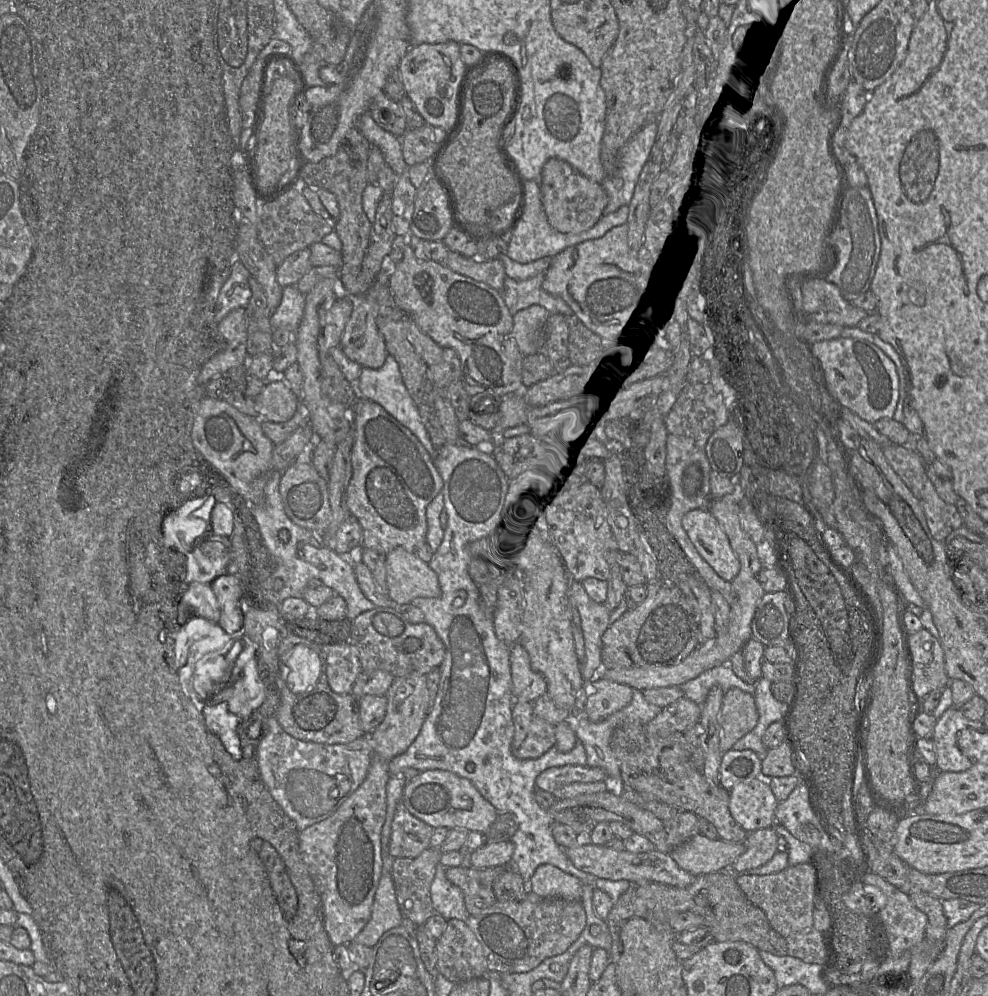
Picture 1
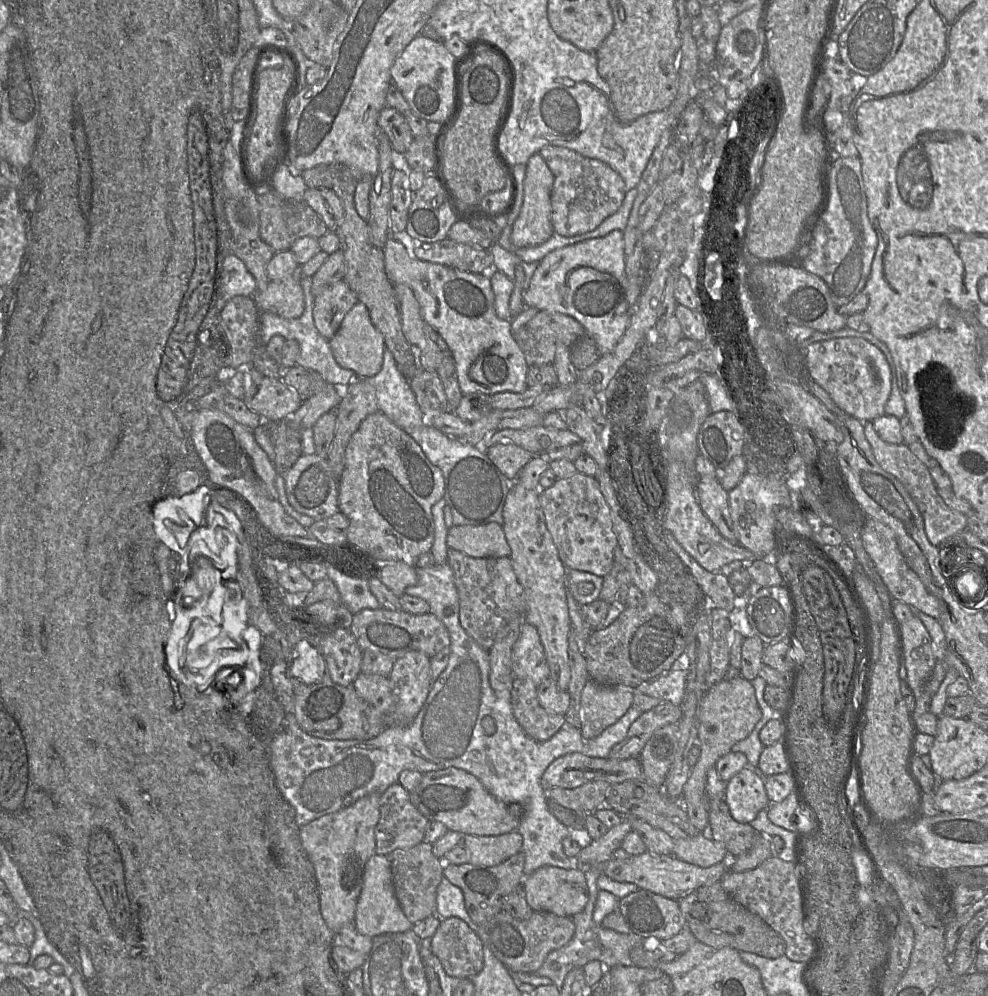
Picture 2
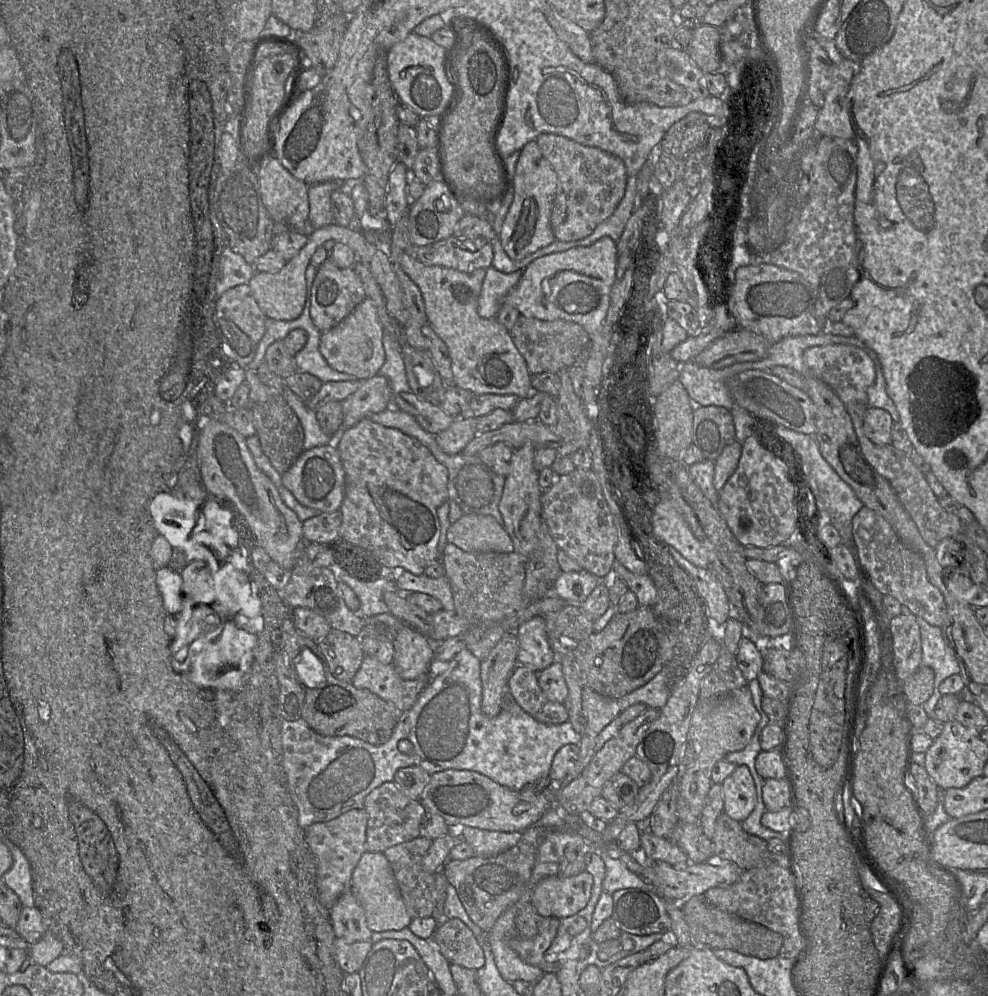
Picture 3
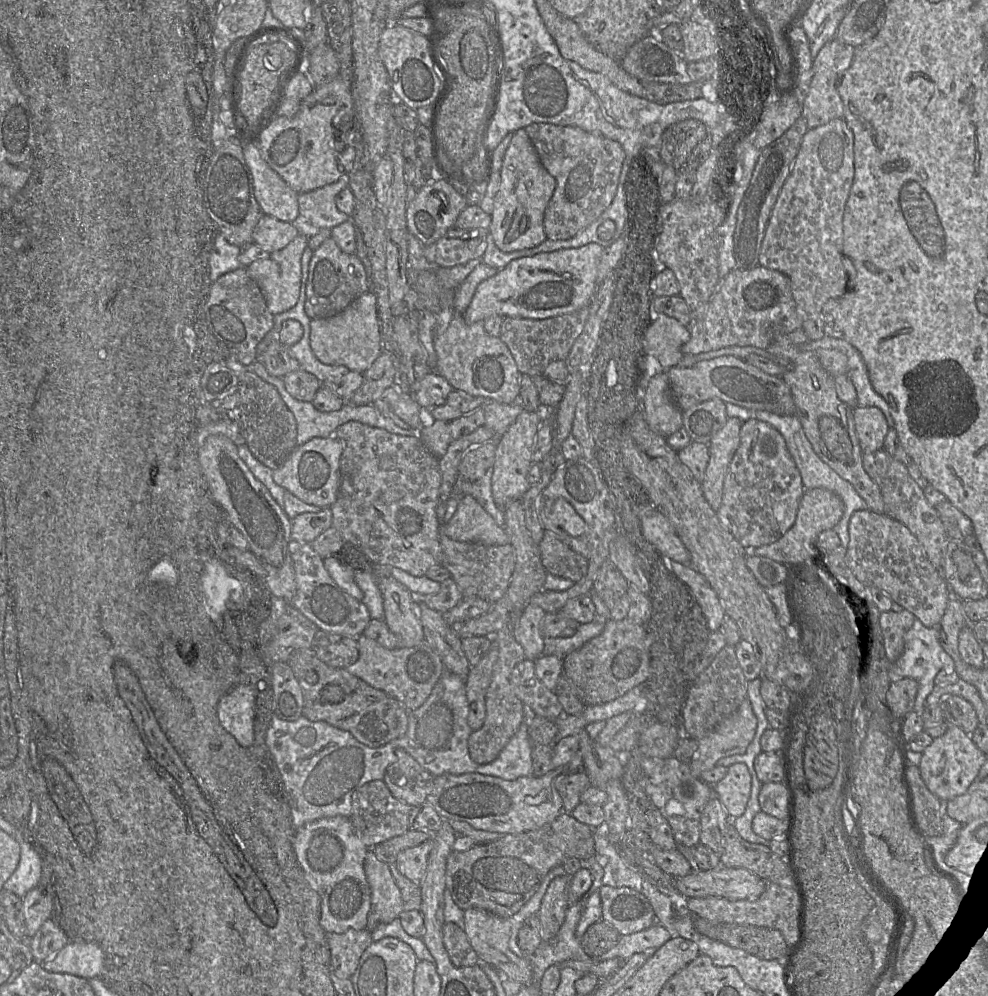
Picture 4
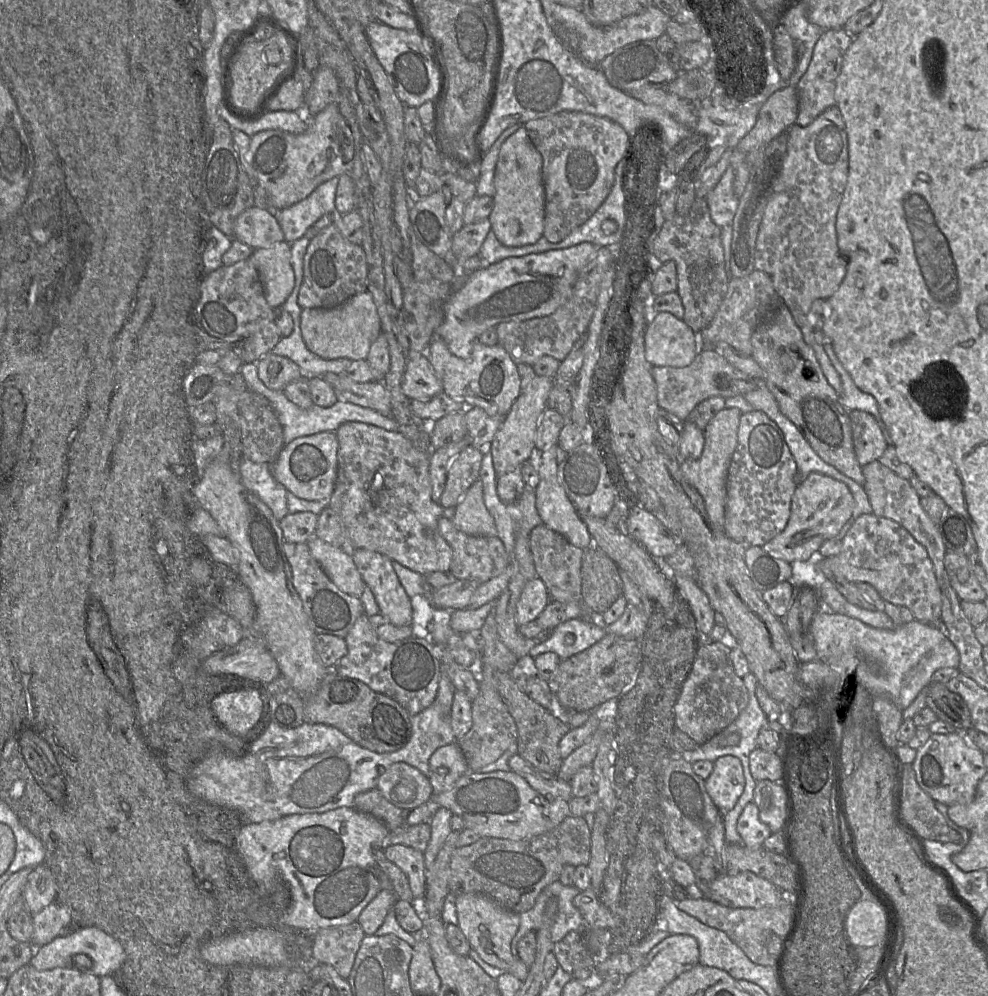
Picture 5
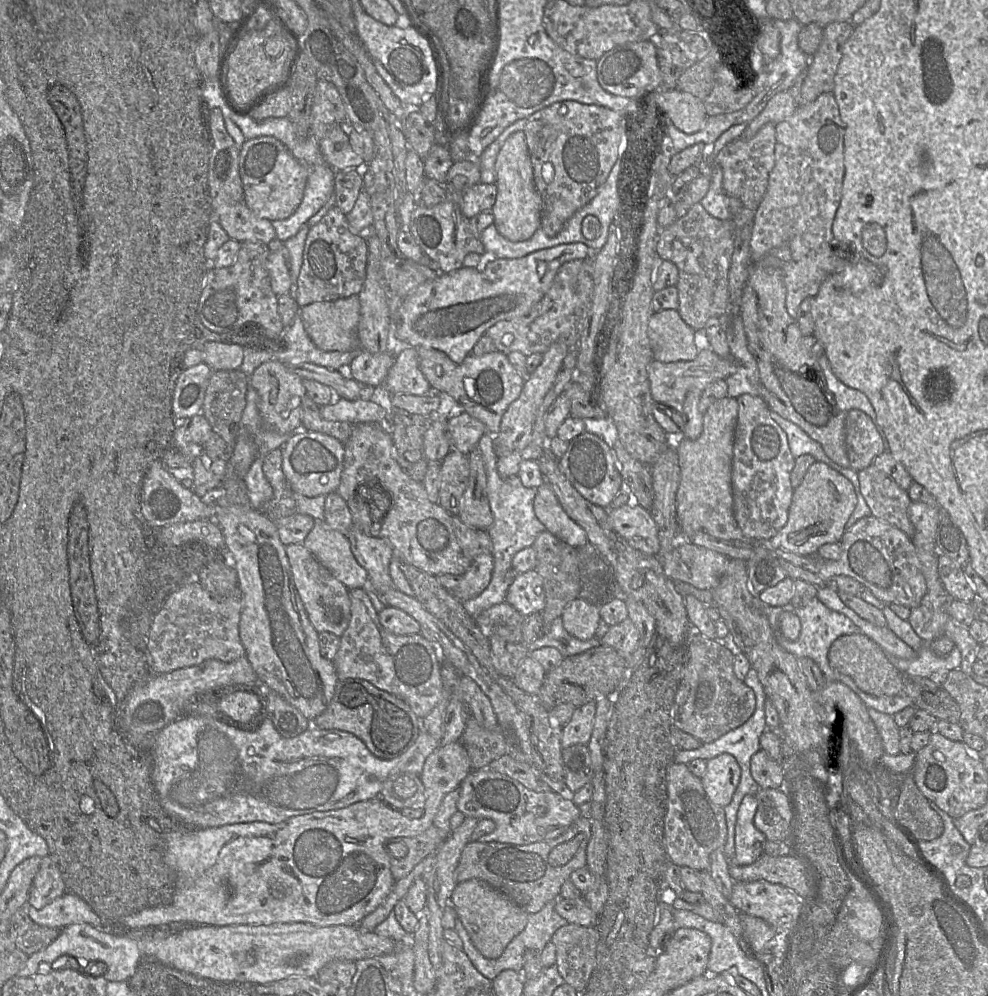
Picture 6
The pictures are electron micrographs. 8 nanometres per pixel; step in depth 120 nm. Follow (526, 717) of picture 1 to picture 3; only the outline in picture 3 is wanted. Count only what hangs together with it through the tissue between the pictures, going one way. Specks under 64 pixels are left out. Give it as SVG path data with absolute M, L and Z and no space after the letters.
M517 665L508 680L508 691L515 702L535 720L545 724L568 721L568 712L562 703L546 698L538 684L538 673Z

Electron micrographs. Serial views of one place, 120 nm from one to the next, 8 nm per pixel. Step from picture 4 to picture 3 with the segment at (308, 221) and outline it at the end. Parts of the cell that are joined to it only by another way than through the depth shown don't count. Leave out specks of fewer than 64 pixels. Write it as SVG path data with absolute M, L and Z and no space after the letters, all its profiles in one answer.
M344 181L321 182L309 186L309 216L308 220L315 229L334 223L333 211L331 206L331 195L338 190Z

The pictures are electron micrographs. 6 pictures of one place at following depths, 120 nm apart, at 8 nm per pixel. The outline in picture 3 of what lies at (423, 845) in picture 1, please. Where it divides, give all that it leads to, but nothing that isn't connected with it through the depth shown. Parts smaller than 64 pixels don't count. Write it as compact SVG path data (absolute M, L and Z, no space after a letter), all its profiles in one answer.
M386 782L370 792L365 798L363 809L368 814L366 849L369 852L384 854L392 846L421 836L421 822L426 811L420 800L406 797L394 782Z

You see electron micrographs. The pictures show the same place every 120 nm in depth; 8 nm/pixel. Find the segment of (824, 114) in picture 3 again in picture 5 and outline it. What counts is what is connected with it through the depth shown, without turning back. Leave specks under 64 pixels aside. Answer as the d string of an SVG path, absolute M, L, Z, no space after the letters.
M843 28L824 30L816 42L808 69L796 85L798 95L798 117L796 123L802 127L811 124L821 113L836 105L836 79L840 74L844 56L853 36Z

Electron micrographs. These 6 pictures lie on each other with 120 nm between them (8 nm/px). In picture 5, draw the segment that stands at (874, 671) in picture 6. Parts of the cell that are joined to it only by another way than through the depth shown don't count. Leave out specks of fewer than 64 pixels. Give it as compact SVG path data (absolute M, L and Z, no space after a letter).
M931 683L927 687L927 707L958 732L972 728L970 711L964 700L944 687L944 683Z

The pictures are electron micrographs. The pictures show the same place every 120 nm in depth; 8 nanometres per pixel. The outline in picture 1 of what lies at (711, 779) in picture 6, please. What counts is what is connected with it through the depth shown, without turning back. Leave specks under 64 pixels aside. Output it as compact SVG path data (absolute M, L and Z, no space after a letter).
M762 777L736 784L729 790L729 811L747 833L769 828L775 821L778 801Z

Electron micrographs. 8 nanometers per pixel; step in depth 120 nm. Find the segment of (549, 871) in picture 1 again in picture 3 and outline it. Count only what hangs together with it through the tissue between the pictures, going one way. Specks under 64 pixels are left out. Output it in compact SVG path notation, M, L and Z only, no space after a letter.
M586 871L571 877L546 877L533 889L531 905L541 917L567 918L586 907L592 887L593 877Z

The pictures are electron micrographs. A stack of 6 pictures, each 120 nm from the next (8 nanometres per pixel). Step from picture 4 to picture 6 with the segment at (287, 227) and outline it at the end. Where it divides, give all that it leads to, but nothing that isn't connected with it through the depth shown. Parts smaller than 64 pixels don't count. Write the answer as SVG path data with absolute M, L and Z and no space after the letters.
M244 202L216 207L215 218L230 239L268 245L277 238L272 221L256 216Z

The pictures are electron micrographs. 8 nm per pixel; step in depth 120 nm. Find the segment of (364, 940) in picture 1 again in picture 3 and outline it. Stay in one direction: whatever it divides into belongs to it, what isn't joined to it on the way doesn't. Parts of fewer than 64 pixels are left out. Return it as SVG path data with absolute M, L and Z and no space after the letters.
M366 852L353 872L351 890L364 910L372 933L409 929L410 918L404 907L392 868L383 854Z

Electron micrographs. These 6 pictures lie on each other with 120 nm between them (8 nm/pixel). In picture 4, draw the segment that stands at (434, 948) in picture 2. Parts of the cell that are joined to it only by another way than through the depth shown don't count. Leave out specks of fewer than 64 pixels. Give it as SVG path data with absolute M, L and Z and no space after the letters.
M455 923L444 924L443 942L449 958L455 966L469 967L478 963L479 957L465 931Z

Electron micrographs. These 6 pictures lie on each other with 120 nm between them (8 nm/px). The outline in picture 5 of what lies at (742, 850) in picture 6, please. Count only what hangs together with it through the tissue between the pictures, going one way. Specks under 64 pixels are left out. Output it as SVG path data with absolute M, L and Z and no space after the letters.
M754 802L748 803L743 809L737 822L737 831L744 845L750 849L763 847L764 841L772 834L769 827L761 822Z

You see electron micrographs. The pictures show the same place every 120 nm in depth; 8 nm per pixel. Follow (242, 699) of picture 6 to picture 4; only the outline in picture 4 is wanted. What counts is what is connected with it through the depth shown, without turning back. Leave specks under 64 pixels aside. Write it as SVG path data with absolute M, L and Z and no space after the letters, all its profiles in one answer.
M236 685L218 703L220 725L242 747L254 743L255 701L255 691L251 686Z

